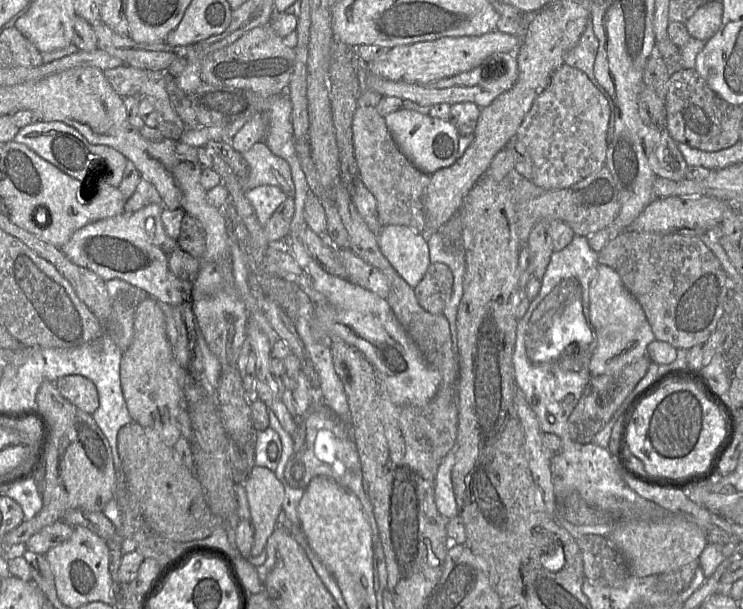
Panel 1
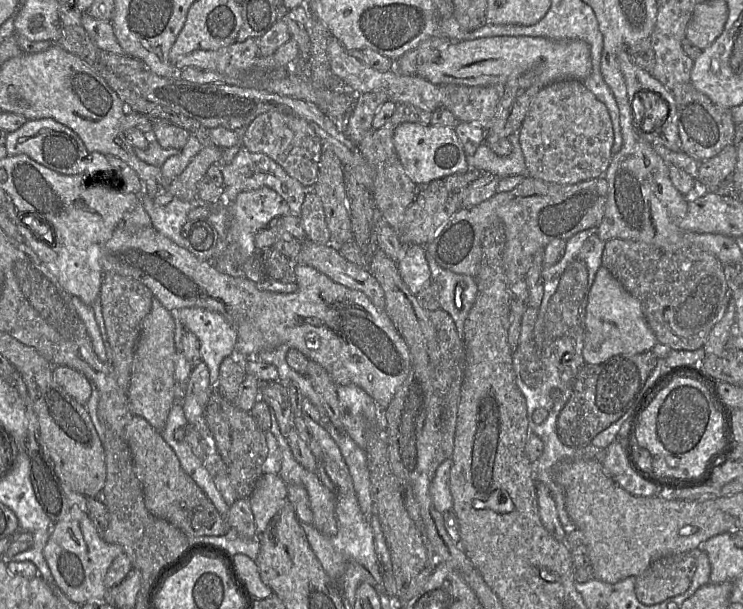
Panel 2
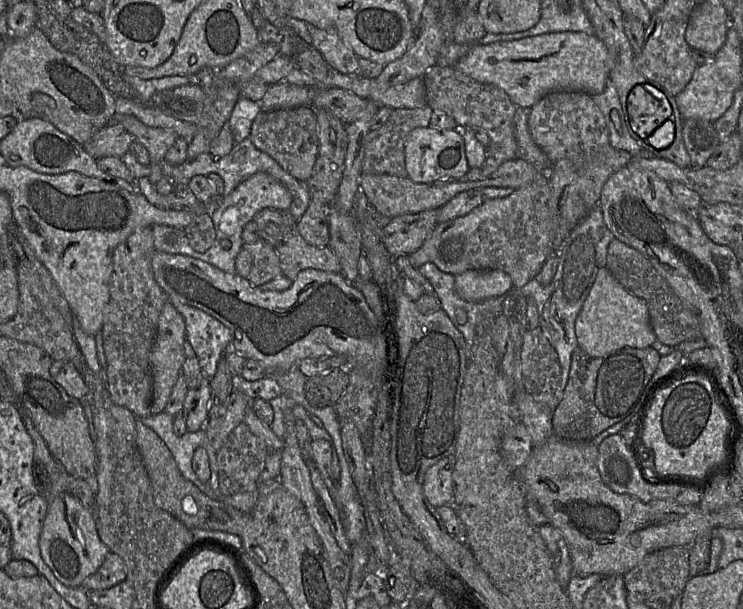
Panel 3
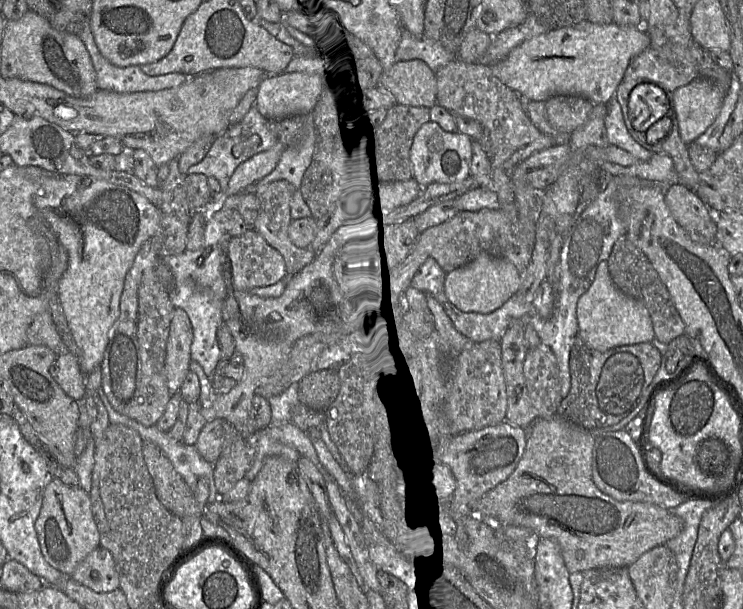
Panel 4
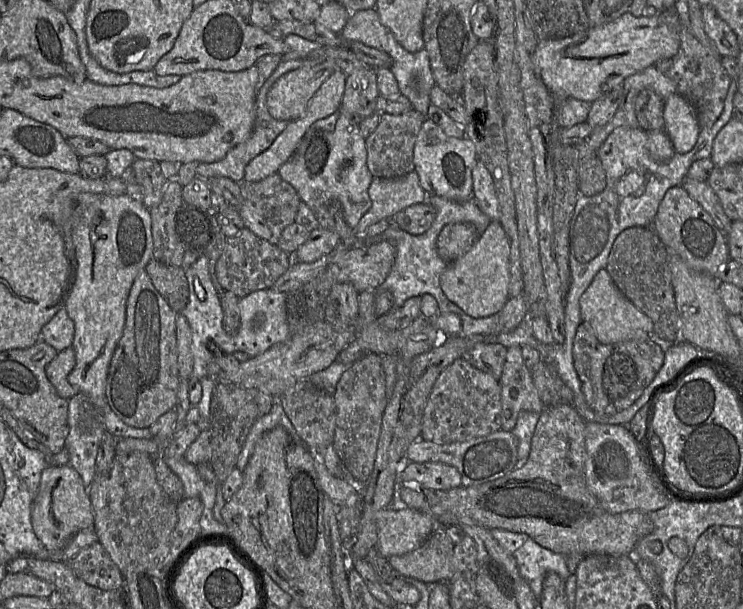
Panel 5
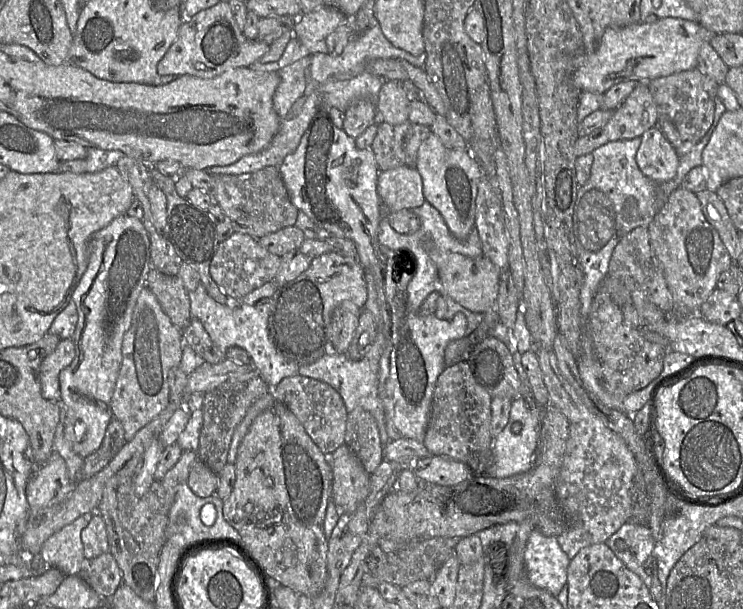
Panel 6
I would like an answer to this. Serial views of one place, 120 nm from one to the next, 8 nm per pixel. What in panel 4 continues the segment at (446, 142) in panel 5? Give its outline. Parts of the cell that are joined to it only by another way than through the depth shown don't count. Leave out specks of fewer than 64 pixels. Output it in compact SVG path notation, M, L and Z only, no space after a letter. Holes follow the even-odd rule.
M436 122L423 124L416 132L410 149L413 178L421 187L431 183L453 183L471 175L472 138L461 132L444 131Z

